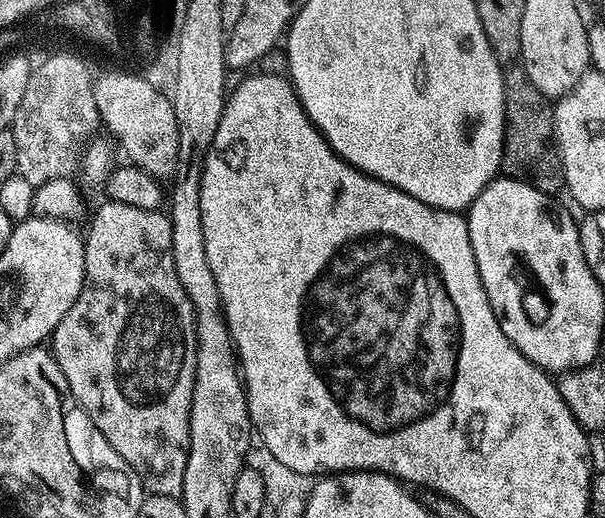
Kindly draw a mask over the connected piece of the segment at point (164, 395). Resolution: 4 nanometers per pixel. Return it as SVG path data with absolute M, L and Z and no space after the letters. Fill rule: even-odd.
M110 199L104 202L96 207L91 226L85 229L83 286L73 307L65 311L65 319L57 323L49 338L49 348L69 383L76 406L86 411L97 431L105 435L109 447L133 467L144 490L179 497L189 455L189 415L195 382L193 303L189 303L189 295L185 295L185 287L181 287L173 267L170 216L159 209L129 207L129 203Z

